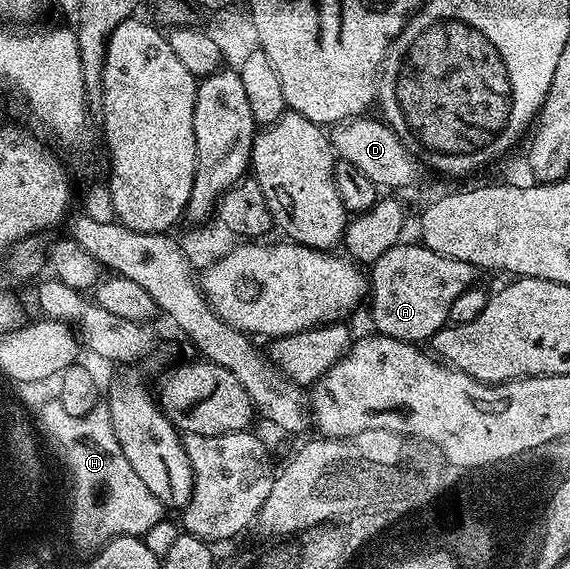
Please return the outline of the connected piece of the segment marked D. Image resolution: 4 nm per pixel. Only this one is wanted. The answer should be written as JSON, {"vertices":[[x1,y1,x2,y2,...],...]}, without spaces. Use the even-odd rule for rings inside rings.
{"vertices":[[361,115,345,121,333,128,330,133,332,152,342,161,354,163,370,183,384,191,400,191,412,185,420,177,422,165,419,160,404,146,403,141,389,125,372,115]]}

